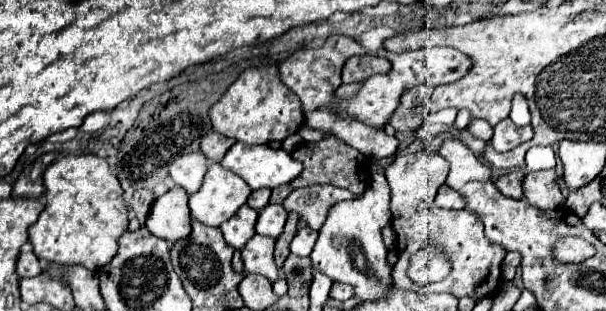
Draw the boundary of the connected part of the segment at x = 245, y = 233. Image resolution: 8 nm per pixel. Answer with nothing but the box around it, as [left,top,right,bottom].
[221,204,257,250]

